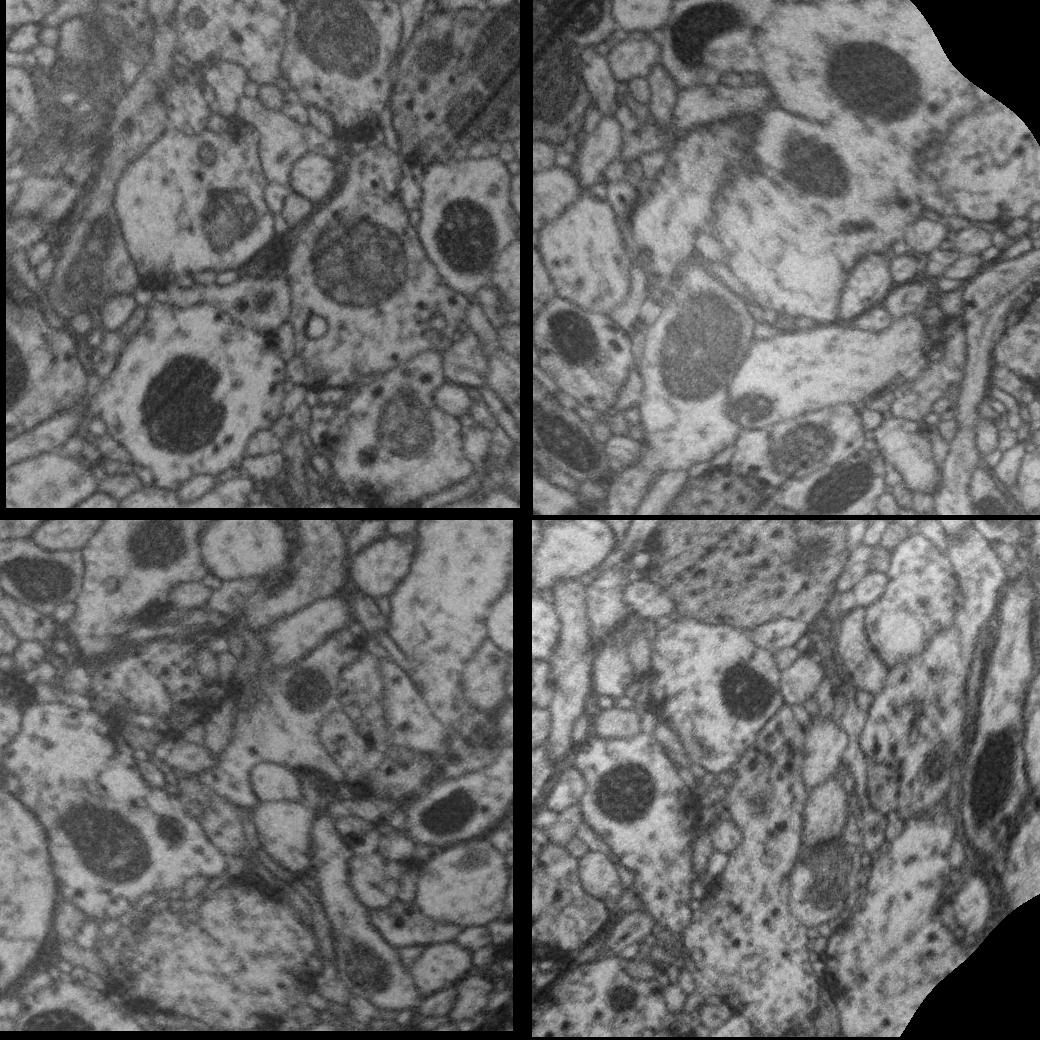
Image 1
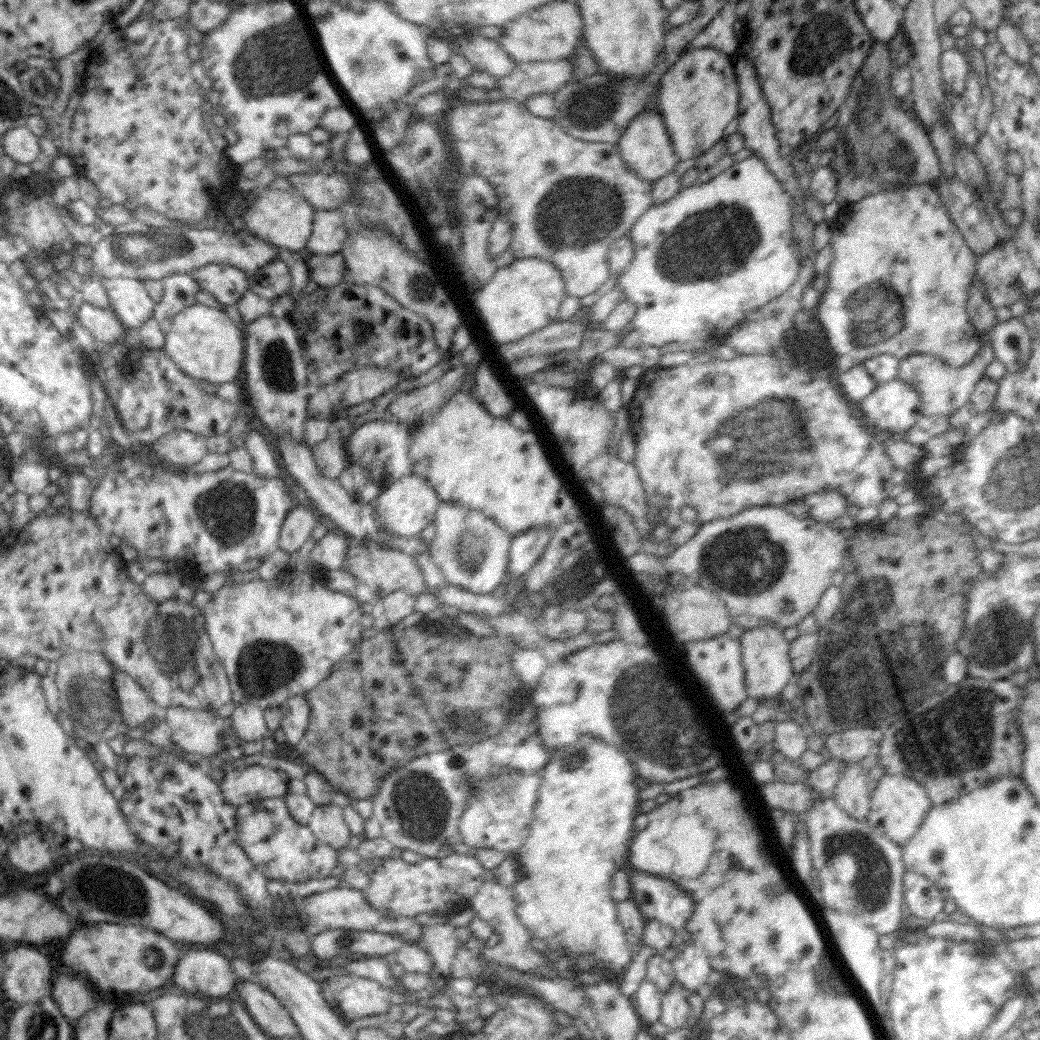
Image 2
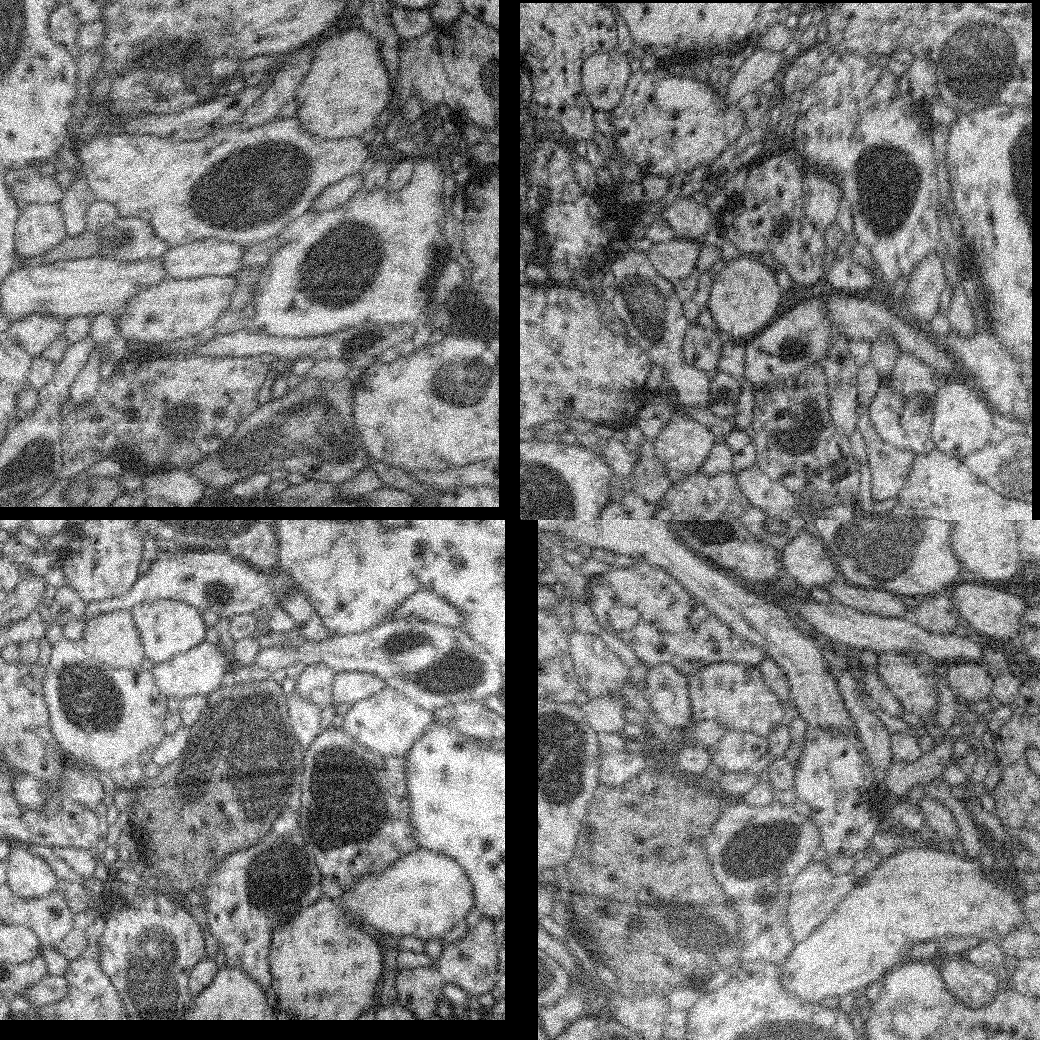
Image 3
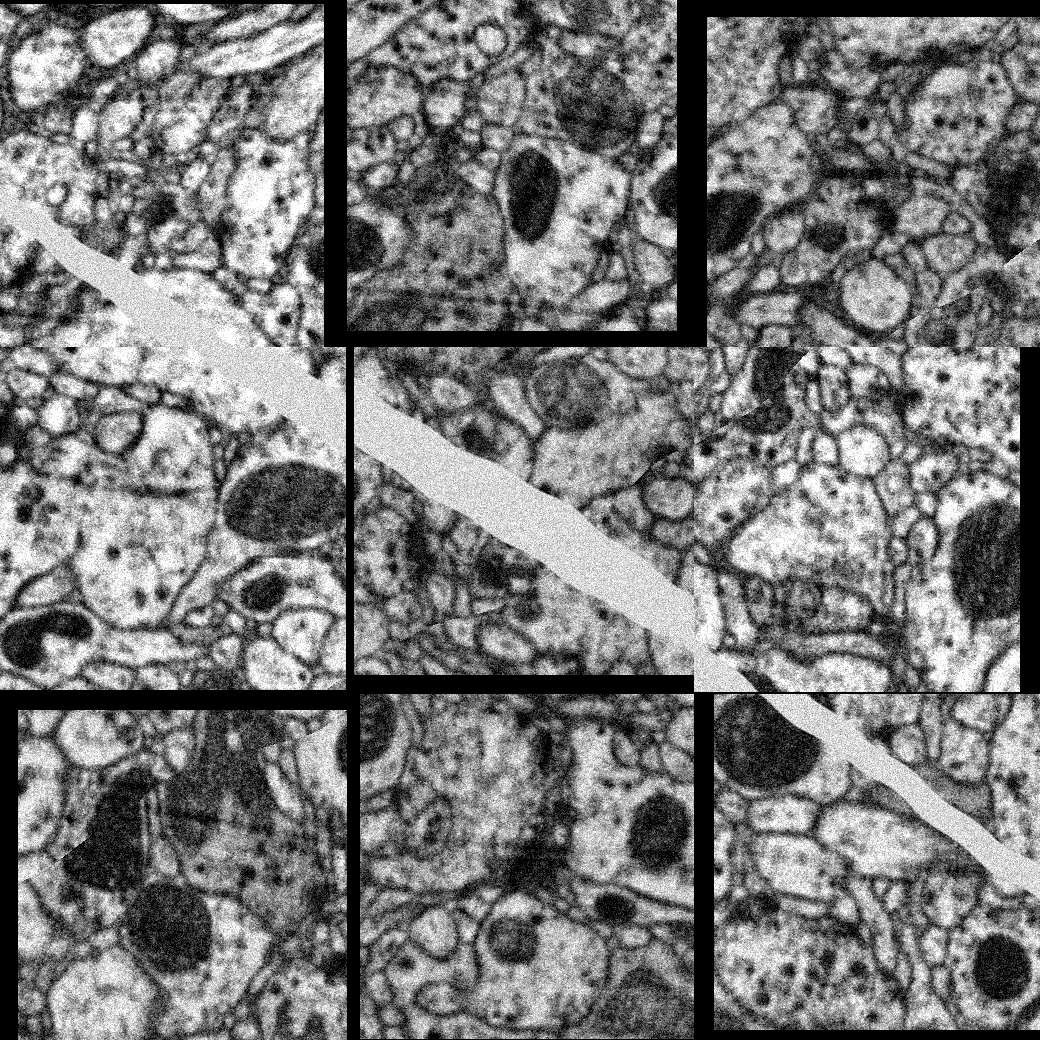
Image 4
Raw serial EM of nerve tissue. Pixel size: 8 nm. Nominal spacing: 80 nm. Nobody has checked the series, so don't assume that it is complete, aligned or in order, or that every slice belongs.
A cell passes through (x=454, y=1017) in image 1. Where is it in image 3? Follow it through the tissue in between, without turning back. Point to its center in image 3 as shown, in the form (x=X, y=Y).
(x=690, y=220)

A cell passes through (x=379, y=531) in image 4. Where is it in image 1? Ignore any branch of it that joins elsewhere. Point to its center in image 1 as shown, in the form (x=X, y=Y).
(x=587, y=353)

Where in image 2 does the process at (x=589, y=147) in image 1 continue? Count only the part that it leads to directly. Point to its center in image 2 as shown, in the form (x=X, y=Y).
(x=792, y=738)

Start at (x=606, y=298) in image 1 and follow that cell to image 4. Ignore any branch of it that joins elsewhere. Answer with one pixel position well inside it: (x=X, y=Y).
(x=301, y=632)

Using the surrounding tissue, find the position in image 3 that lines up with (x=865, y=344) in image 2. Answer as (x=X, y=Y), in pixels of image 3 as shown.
(x=488, y=372)

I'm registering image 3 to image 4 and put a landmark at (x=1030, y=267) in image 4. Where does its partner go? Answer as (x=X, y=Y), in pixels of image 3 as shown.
(x=570, y=237)

